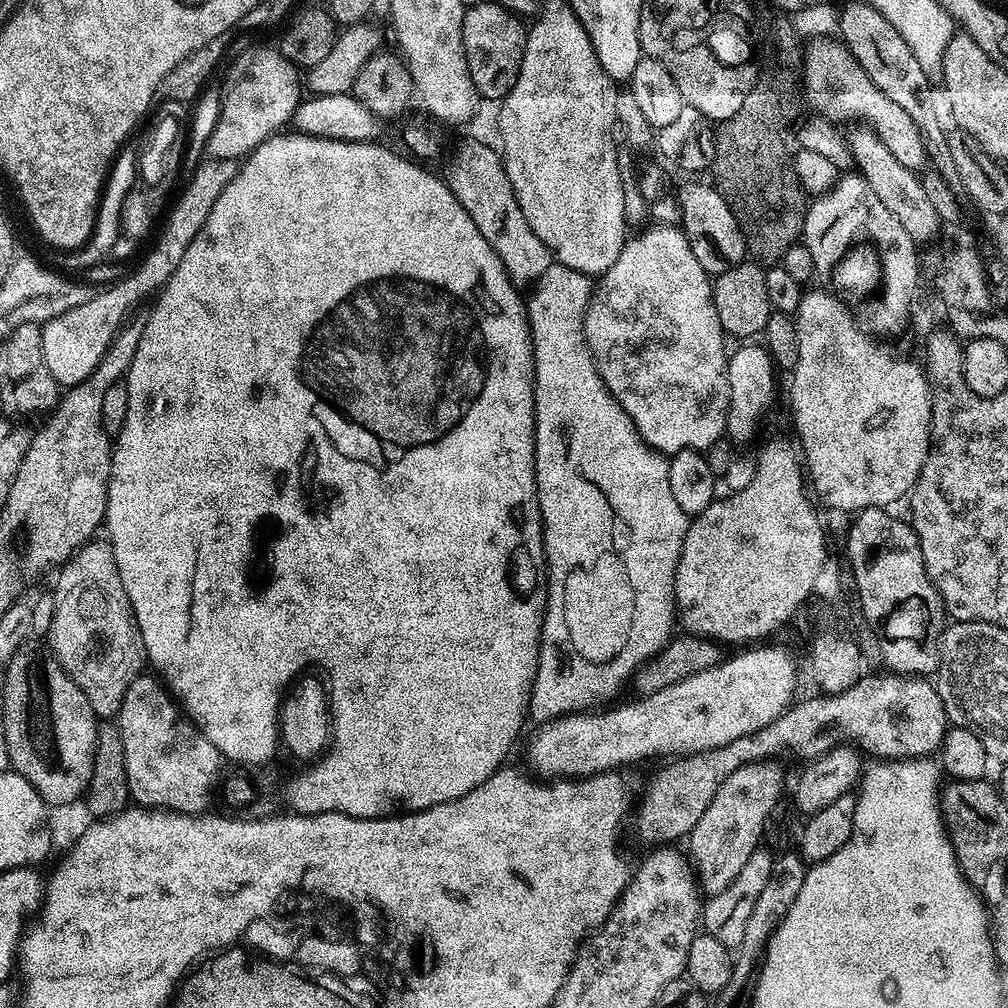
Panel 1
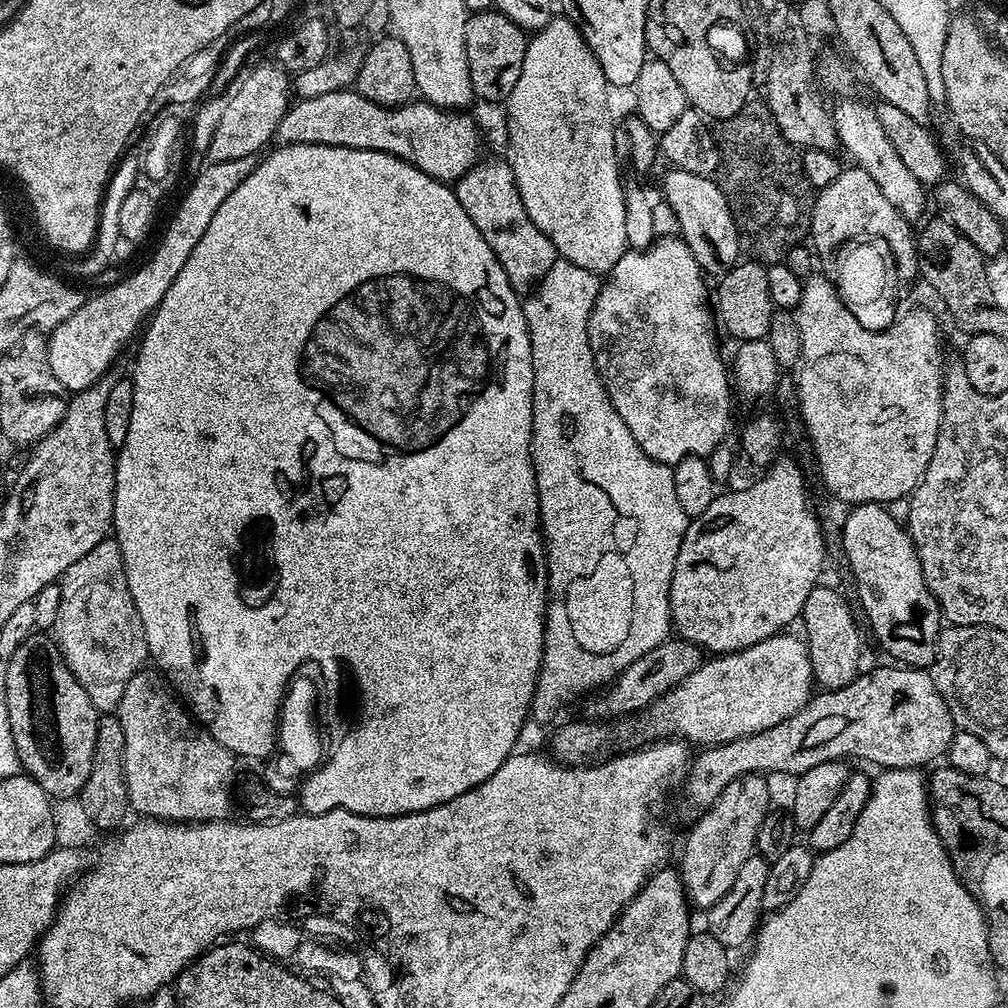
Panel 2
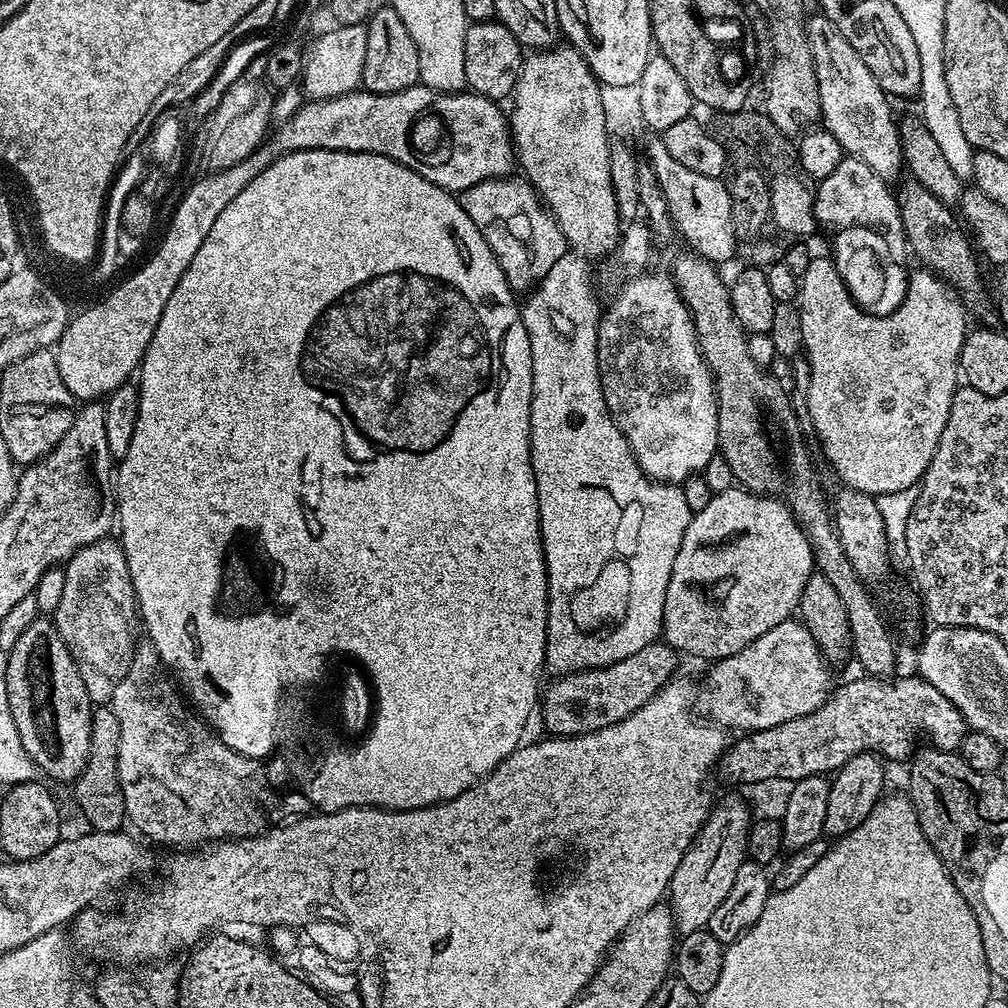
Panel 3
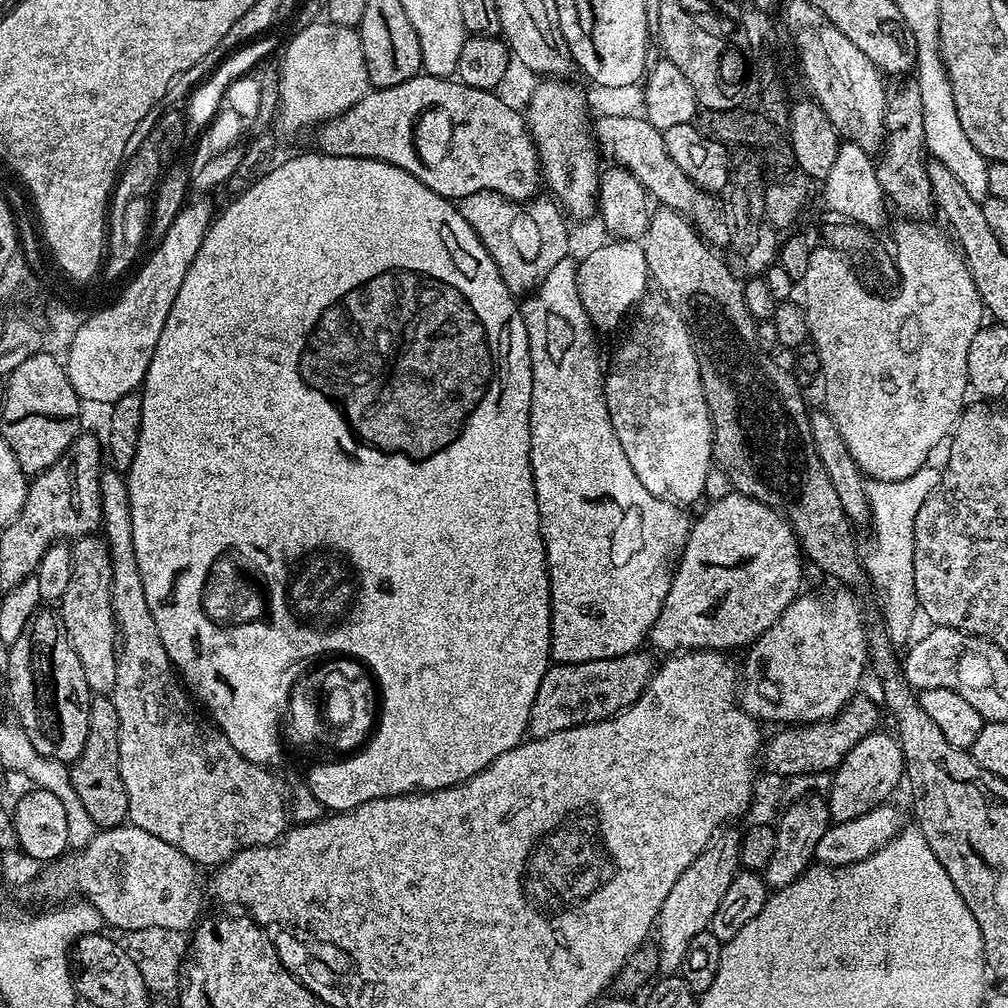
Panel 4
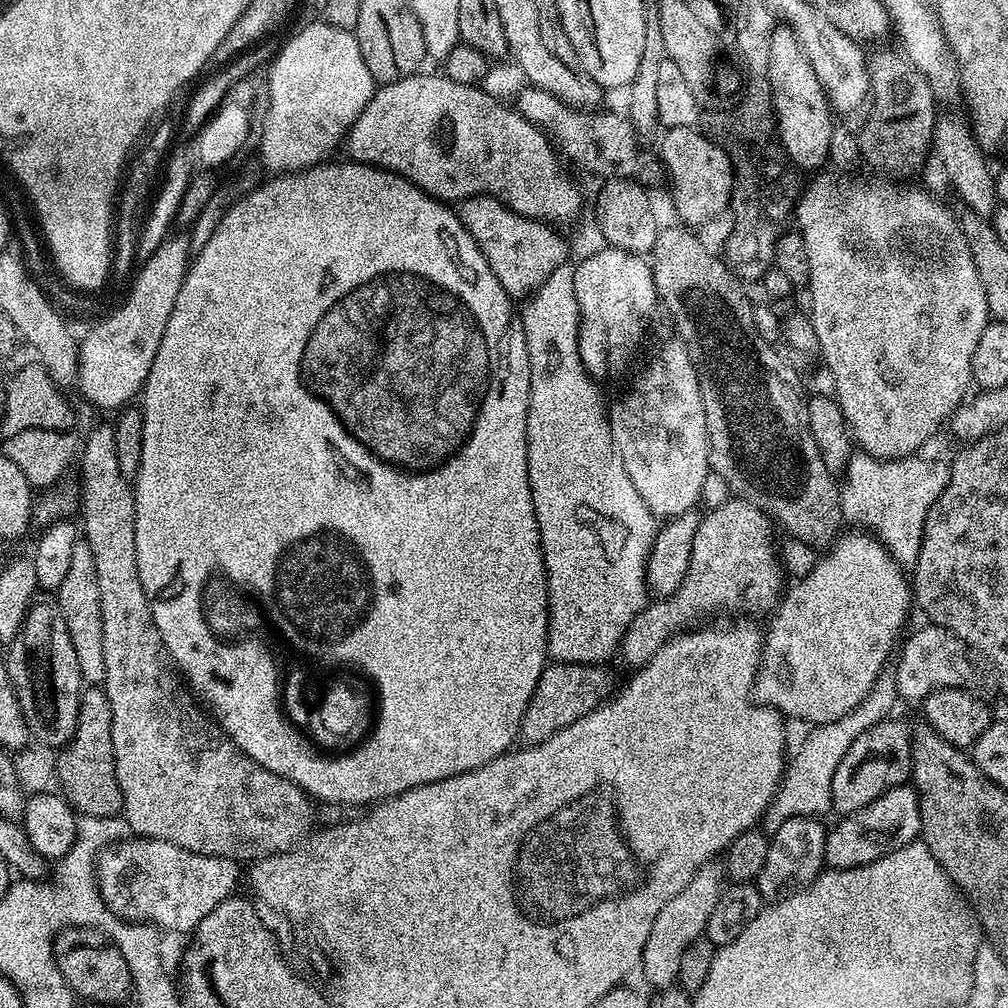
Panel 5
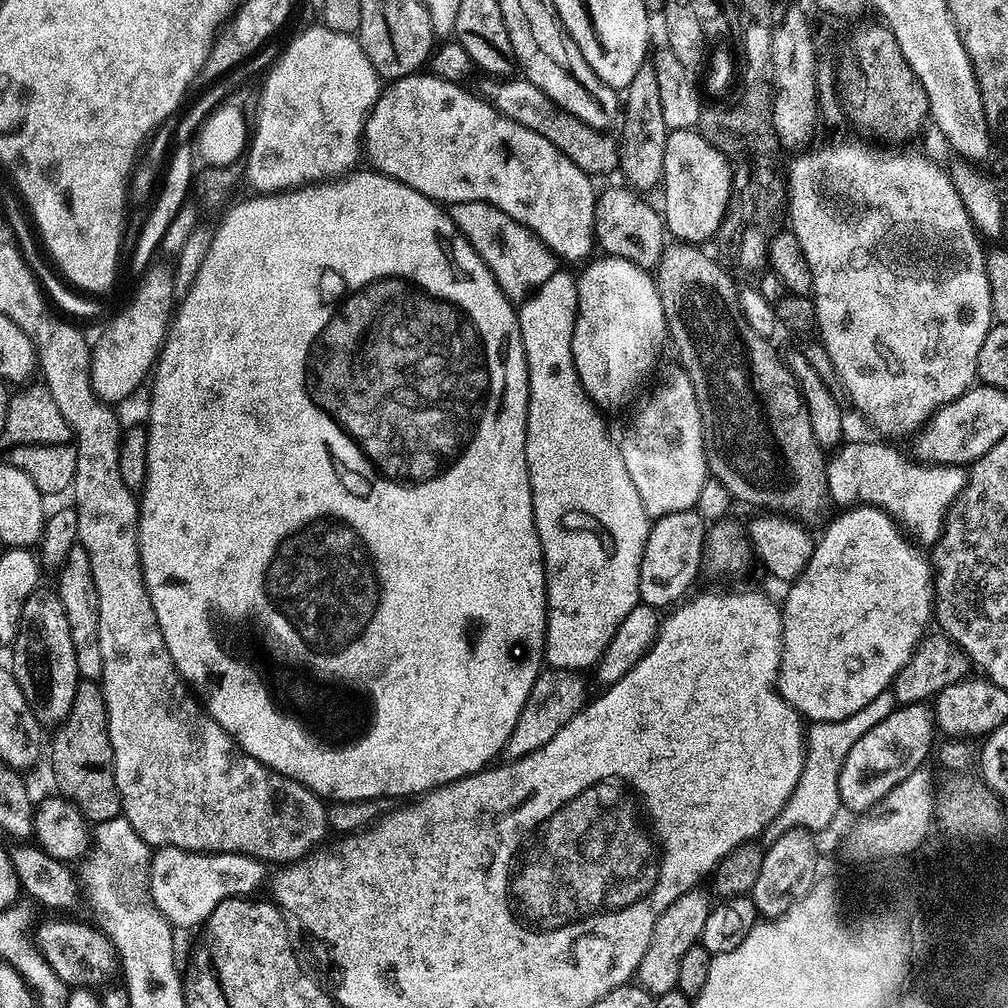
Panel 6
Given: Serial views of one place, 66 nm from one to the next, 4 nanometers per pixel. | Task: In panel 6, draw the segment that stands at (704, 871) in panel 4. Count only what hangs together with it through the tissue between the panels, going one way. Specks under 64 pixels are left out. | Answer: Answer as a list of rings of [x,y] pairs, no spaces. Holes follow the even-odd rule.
[[[693,890],[682,894],[654,922],[654,934],[650,934],[650,946],[646,946],[646,954],[642,954],[642,962],[636,968],[635,979],[639,987],[646,989],[655,998],[667,992],[677,991],[678,969],[682,962],[682,954],[690,950],[700,939],[702,926],[706,926],[706,918],[710,907],[710,899],[701,890]]]

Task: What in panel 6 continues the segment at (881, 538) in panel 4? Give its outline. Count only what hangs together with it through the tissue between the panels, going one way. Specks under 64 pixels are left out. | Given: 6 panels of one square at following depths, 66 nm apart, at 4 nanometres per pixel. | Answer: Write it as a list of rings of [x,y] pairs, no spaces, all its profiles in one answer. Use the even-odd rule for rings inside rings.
[[[860,440],[843,443],[827,461],[829,499],[840,508],[848,508],[857,501],[882,509],[901,529],[920,546],[936,543],[943,528],[948,506],[967,484],[967,473],[959,465],[930,464],[910,460],[896,449]]]

